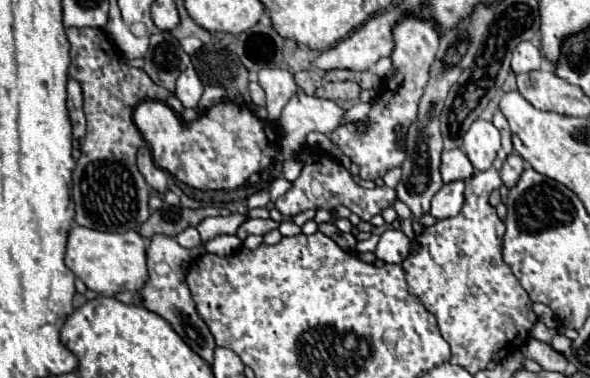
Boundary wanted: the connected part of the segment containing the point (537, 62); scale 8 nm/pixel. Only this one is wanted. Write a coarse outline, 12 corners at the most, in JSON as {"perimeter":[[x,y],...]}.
{"perimeter":[[531,41],[515,47],[511,69],[515,73],[541,69],[543,55]]}

